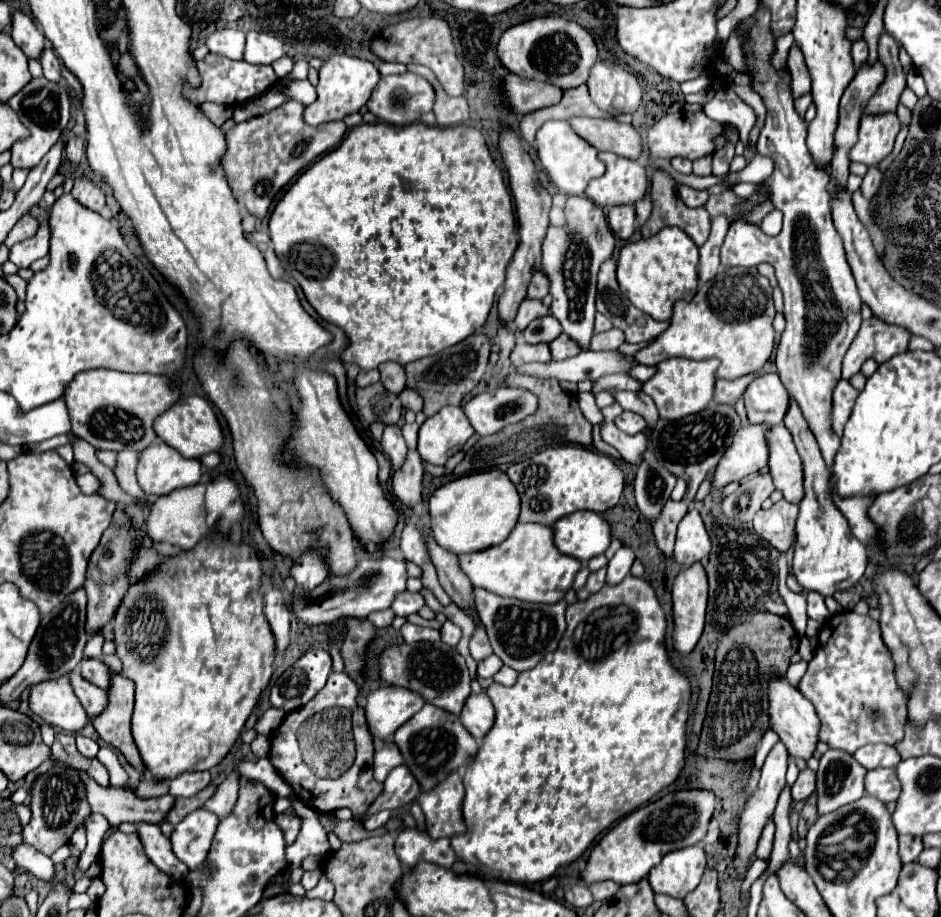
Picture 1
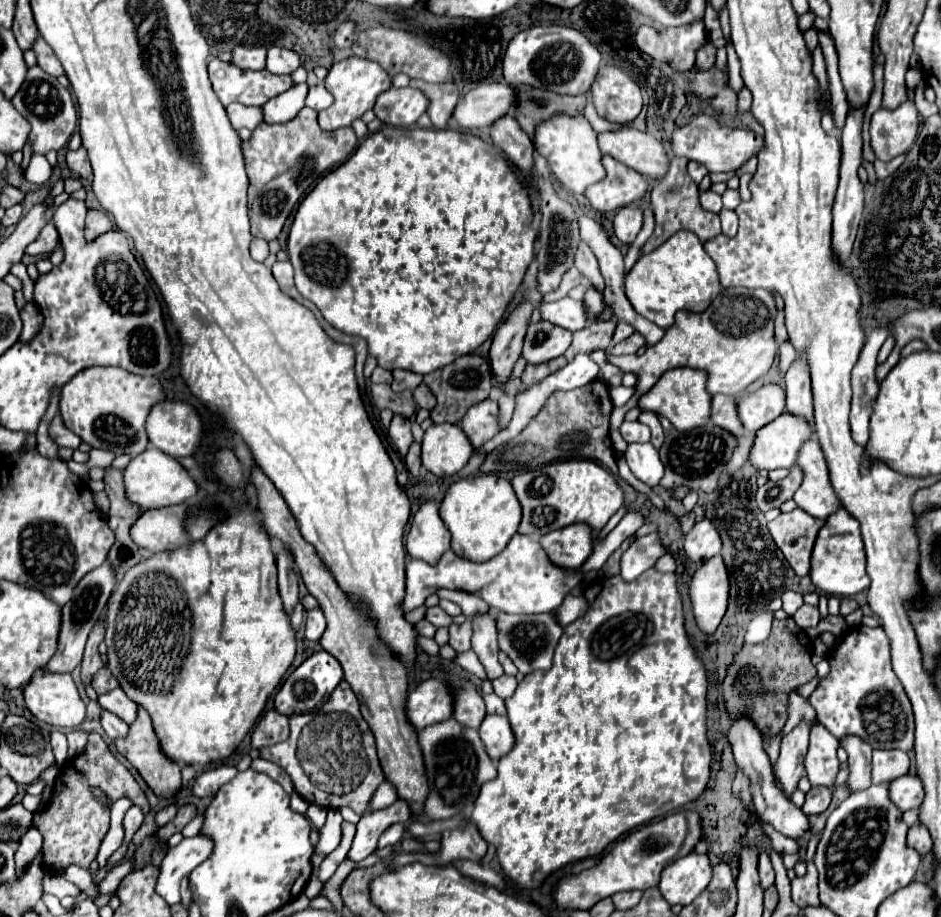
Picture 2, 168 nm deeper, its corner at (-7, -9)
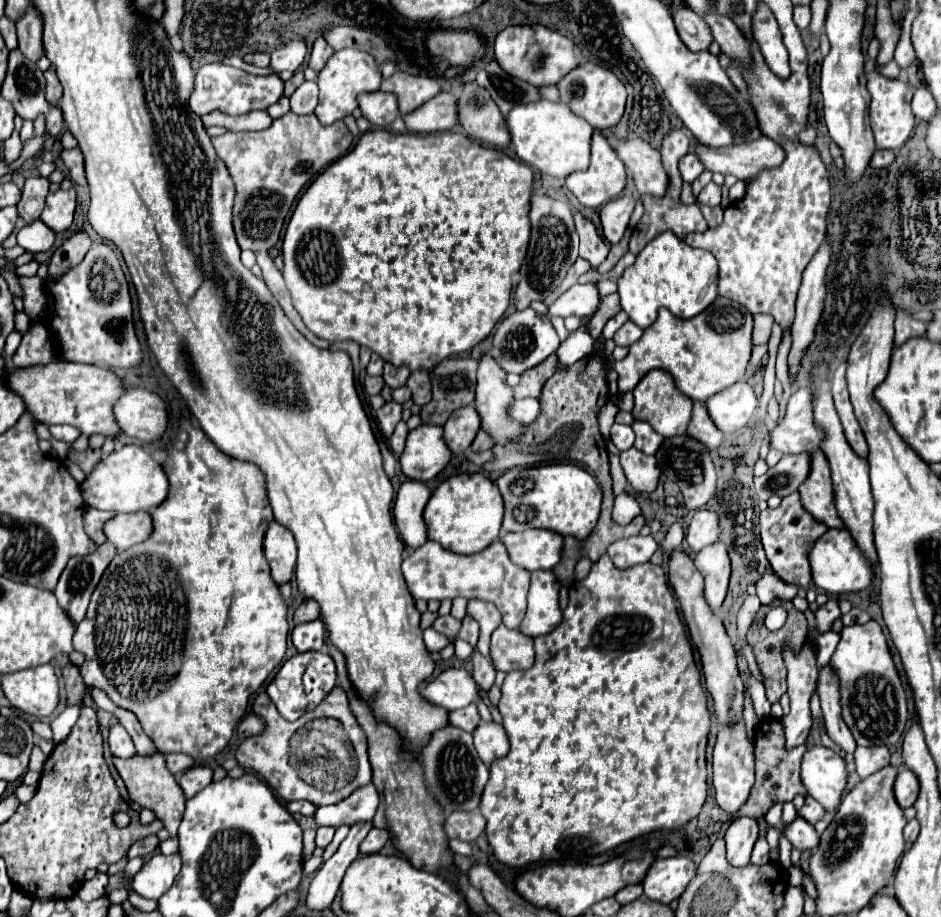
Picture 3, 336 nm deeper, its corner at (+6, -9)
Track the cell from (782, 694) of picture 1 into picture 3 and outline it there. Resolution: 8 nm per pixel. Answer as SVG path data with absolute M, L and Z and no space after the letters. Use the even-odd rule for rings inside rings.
M812 747L802 759L802 783L816 801L832 815L840 807L848 785L848 769L844 757L826 747Z

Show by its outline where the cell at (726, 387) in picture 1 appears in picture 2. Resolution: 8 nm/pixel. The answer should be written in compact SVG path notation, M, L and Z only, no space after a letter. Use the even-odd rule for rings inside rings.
M713 395L711 421L715 425L731 431L735 437L743 437L745 435L745 429L741 427L741 419L737 417L737 397Z

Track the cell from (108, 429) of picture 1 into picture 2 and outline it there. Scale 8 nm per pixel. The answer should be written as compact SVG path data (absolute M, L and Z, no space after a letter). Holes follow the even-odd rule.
M89 367L63 385L59 413L63 423L91 447L135 457L149 445L145 421L149 417L149 409L157 405L157 401L165 401L165 393L157 377L133 375L121 367Z

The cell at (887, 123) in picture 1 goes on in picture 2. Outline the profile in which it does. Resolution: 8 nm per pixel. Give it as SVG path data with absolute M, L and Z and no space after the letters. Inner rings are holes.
M905 101L895 111L879 109L871 117L871 149L879 161L891 161L901 153L907 153L909 145L919 133L917 109L911 101Z

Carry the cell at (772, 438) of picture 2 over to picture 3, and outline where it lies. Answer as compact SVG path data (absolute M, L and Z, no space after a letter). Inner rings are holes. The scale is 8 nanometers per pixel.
M802 387L792 393L784 419L770 431L770 445L782 453L802 453L820 447L824 431L814 425L812 389Z

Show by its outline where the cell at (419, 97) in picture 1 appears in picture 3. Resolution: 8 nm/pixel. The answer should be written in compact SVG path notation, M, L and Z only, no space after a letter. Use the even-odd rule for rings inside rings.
M384 91L364 93L358 97L358 103L360 103L362 115L374 127L388 127L400 115L396 95L392 93L384 93Z

